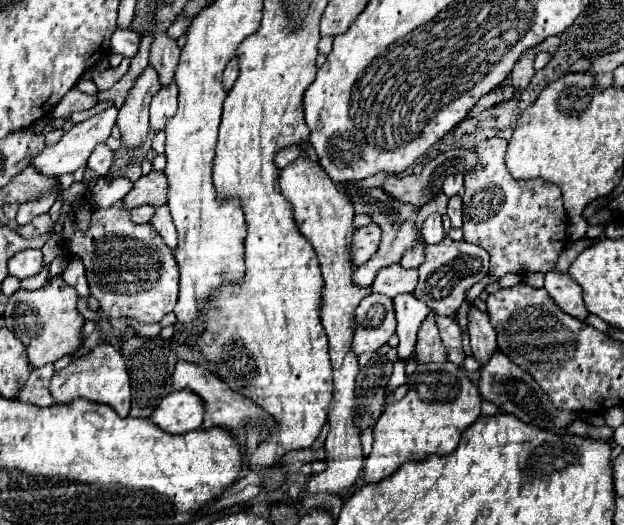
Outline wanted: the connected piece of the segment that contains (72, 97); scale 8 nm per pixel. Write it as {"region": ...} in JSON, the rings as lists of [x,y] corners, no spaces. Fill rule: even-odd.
{"region":[[[74,86],[74,88],[70,88],[70,90],[62,96],[62,100],[52,108],[50,116],[52,116],[52,118],[66,118],[66,116],[70,116],[70,114],[74,114],[74,112],[90,110],[94,104],[96,104],[96,96],[88,96],[88,94],[80,92],[80,90]]]}

